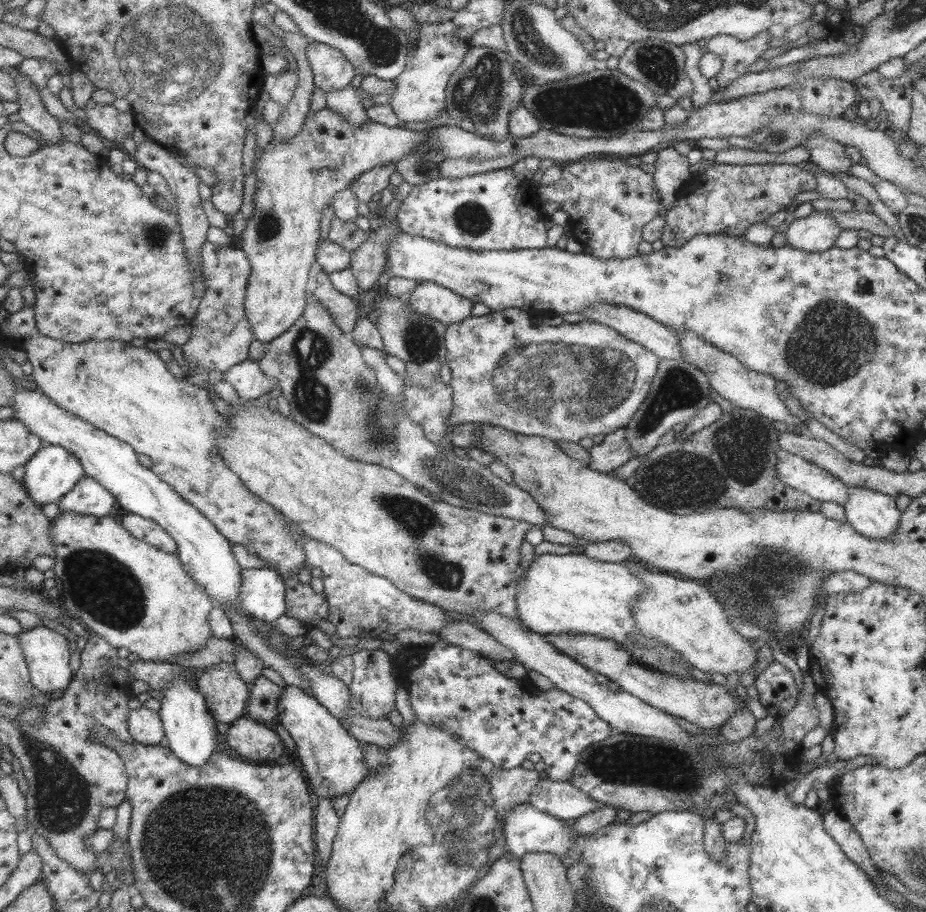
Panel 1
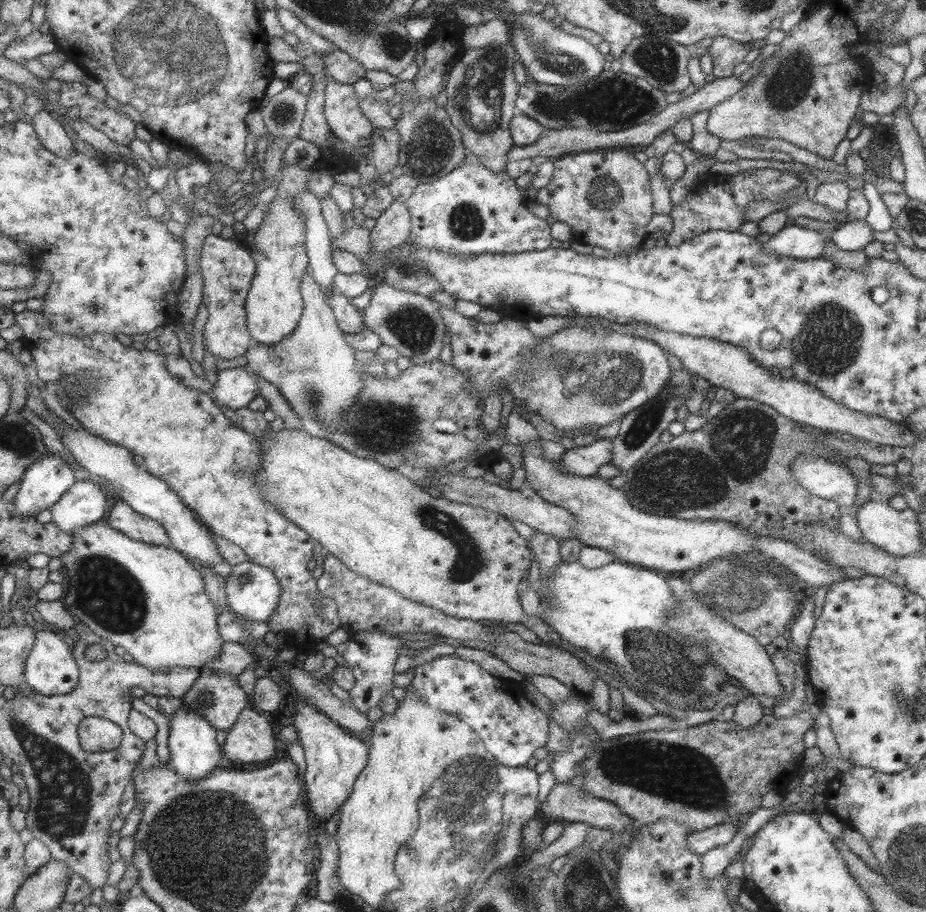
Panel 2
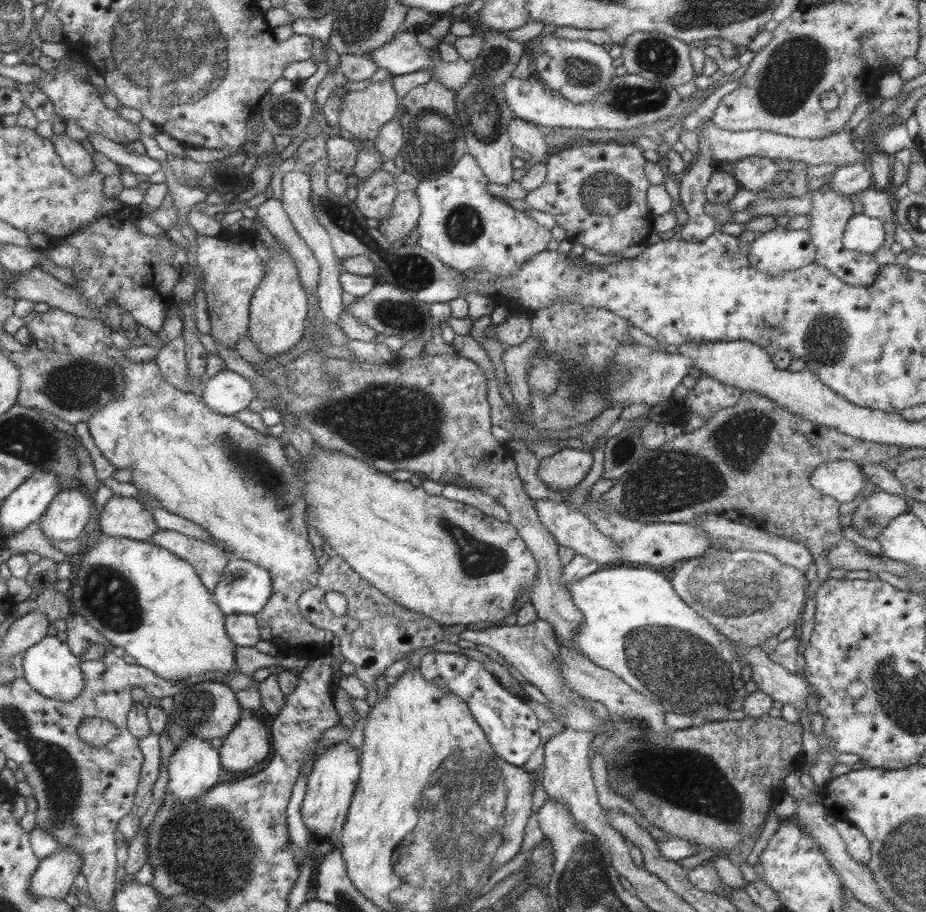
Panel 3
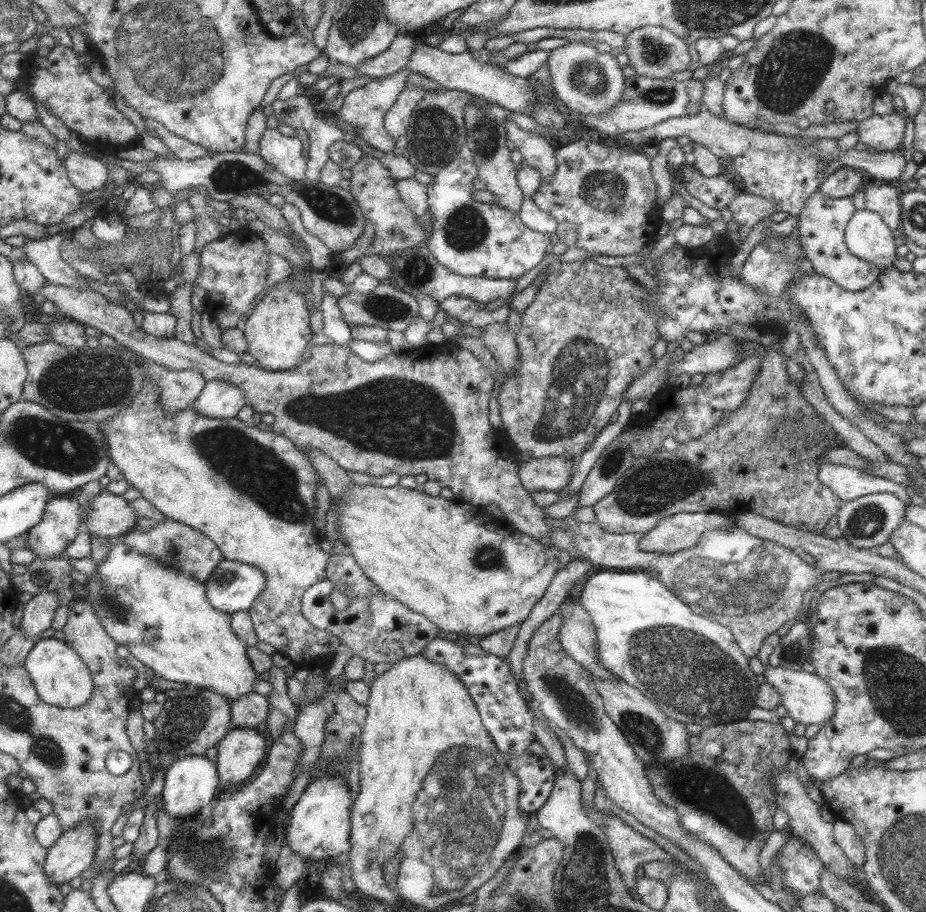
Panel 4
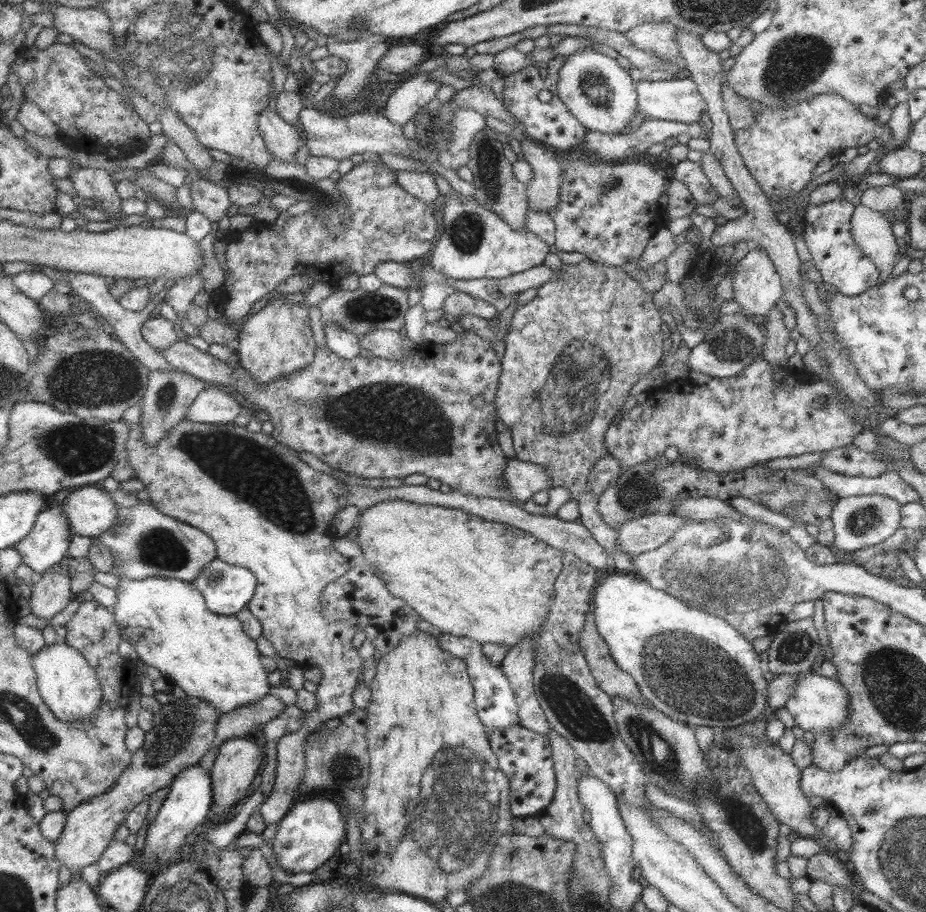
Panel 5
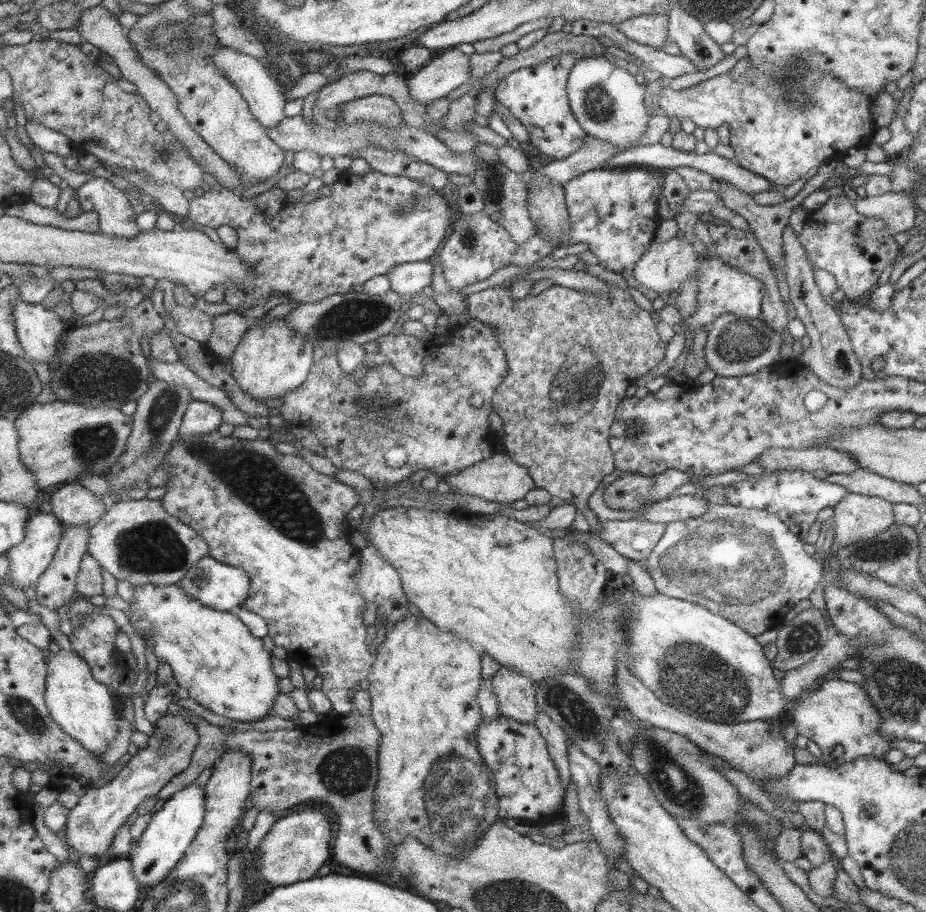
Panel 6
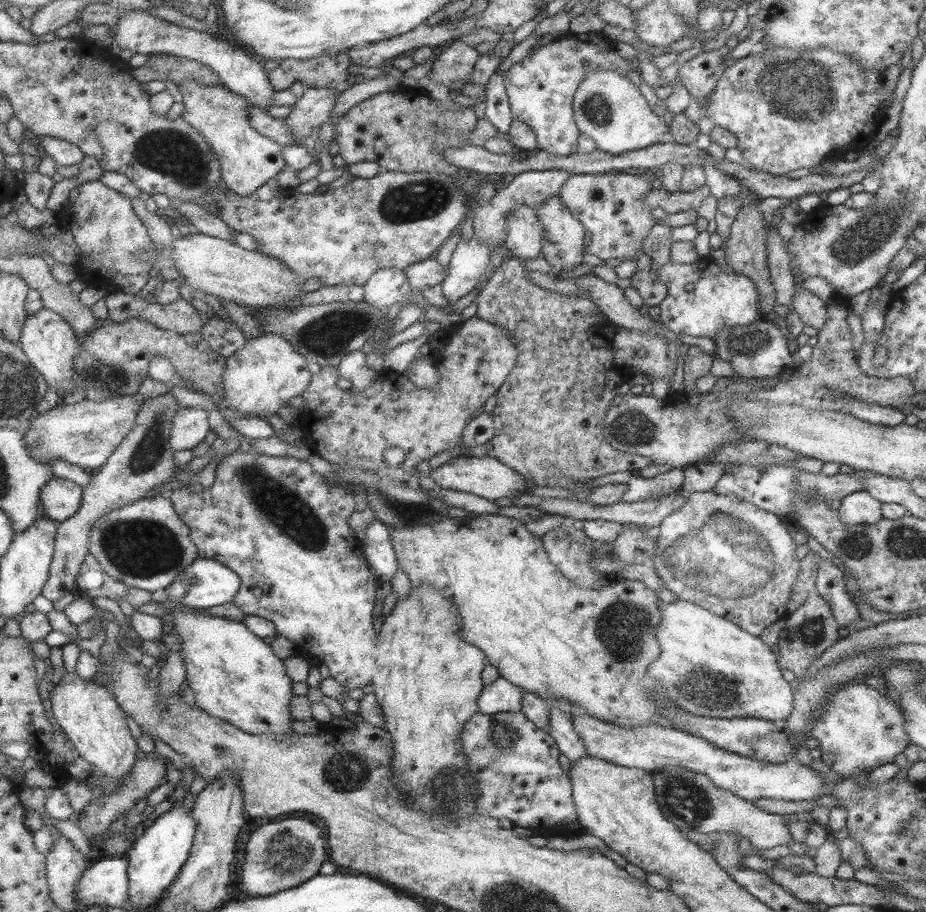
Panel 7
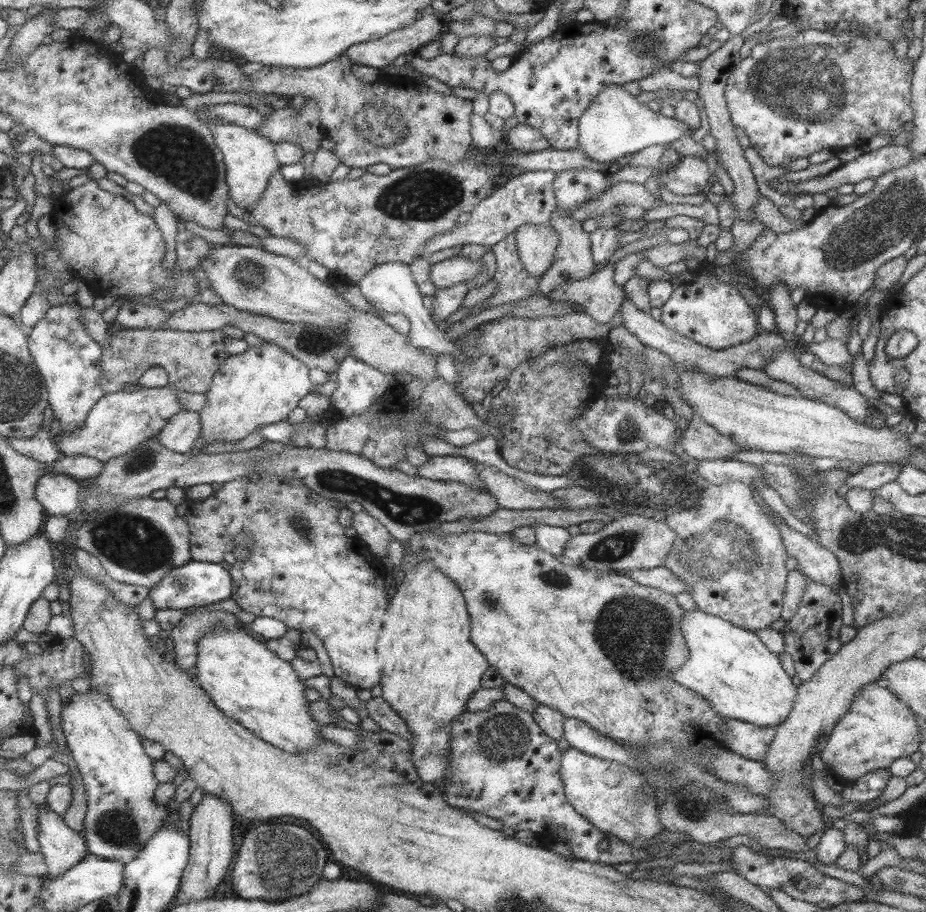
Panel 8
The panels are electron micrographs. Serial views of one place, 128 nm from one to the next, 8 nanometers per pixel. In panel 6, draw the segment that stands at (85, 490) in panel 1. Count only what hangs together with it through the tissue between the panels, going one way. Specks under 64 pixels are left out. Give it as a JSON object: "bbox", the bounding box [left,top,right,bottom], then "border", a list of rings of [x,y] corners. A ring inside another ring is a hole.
{"bbox":[7,512,65,590],"border":[[[53,512],[39,513],[30,517],[25,541],[7,552],[11,559],[11,573],[8,580],[14,588],[23,590],[28,586],[35,589],[39,578],[43,576],[43,573],[54,561],[55,553],[57,553],[63,539],[64,527],[65,524]]]}

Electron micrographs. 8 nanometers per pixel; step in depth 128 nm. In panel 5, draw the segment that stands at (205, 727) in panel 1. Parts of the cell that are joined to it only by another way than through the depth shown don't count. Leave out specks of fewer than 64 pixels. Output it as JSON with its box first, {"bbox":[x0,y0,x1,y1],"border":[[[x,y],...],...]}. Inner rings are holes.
{"bbox":[135,764,212,876],"border":[[[199,764],[191,765],[173,778],[157,816],[147,827],[145,845],[137,853],[135,863],[141,870],[152,876],[158,872],[161,865],[179,859],[177,848],[180,847],[187,834],[193,830],[199,830],[205,816],[208,815],[207,812],[211,808],[212,786],[210,773]],[[141,851],[143,851],[143,855],[140,856]]]}

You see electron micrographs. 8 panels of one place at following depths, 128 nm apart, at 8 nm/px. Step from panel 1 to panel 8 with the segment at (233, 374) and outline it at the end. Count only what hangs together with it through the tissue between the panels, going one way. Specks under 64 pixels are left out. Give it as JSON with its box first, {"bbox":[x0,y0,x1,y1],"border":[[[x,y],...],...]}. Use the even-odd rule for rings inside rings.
{"bbox":[156,411,199,455],"border":[[[189,411],[175,414],[156,437],[163,448],[188,455],[199,438],[199,414]]]}

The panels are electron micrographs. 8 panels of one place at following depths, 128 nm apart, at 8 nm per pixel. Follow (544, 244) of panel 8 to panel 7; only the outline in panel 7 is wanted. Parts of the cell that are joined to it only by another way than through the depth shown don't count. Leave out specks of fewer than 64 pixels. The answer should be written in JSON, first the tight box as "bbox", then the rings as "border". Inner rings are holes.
{"bbox":[503,206,545,258],"border":[[[519,206],[505,215],[506,235],[503,245],[518,258],[541,256],[545,231],[533,207]]]}

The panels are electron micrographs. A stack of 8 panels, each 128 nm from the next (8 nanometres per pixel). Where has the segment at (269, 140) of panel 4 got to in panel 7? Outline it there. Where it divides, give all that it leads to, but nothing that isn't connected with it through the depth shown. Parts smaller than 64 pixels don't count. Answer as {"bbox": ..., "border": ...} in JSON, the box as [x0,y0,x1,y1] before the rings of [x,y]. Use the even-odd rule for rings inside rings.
{"bbox":[107,9,274,111],"border":[[[145,9],[128,10],[120,20],[114,43],[107,49],[107,54],[117,56],[124,61],[129,61],[136,54],[151,55],[165,54],[173,57],[195,60],[211,68],[215,75],[221,79],[221,83],[235,94],[243,96],[251,107],[257,107],[264,111],[269,107],[274,95],[267,74],[259,62],[249,58],[241,49],[233,47],[219,37],[185,27],[179,27],[166,22],[160,17],[152,17],[144,12]]]}

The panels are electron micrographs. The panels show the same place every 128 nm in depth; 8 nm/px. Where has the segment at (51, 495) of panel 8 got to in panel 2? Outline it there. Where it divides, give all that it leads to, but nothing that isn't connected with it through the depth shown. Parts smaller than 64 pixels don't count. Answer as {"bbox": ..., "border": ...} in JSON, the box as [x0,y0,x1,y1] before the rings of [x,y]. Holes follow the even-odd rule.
{"bbox":[108,501,172,547],"border":[[[124,501],[115,503],[108,517],[109,525],[129,535],[131,539],[137,539],[138,542],[149,543],[152,546],[172,547],[172,542],[161,523],[137,514]]]}

